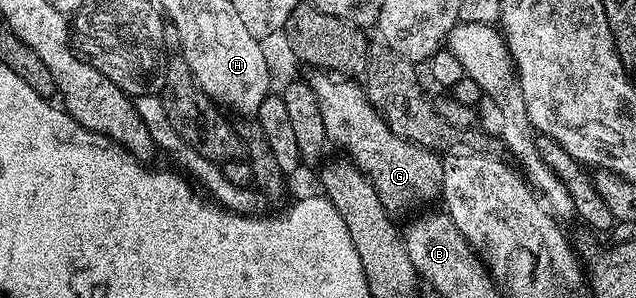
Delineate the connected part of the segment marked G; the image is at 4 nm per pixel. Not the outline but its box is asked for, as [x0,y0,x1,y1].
[312,73,443,217]

